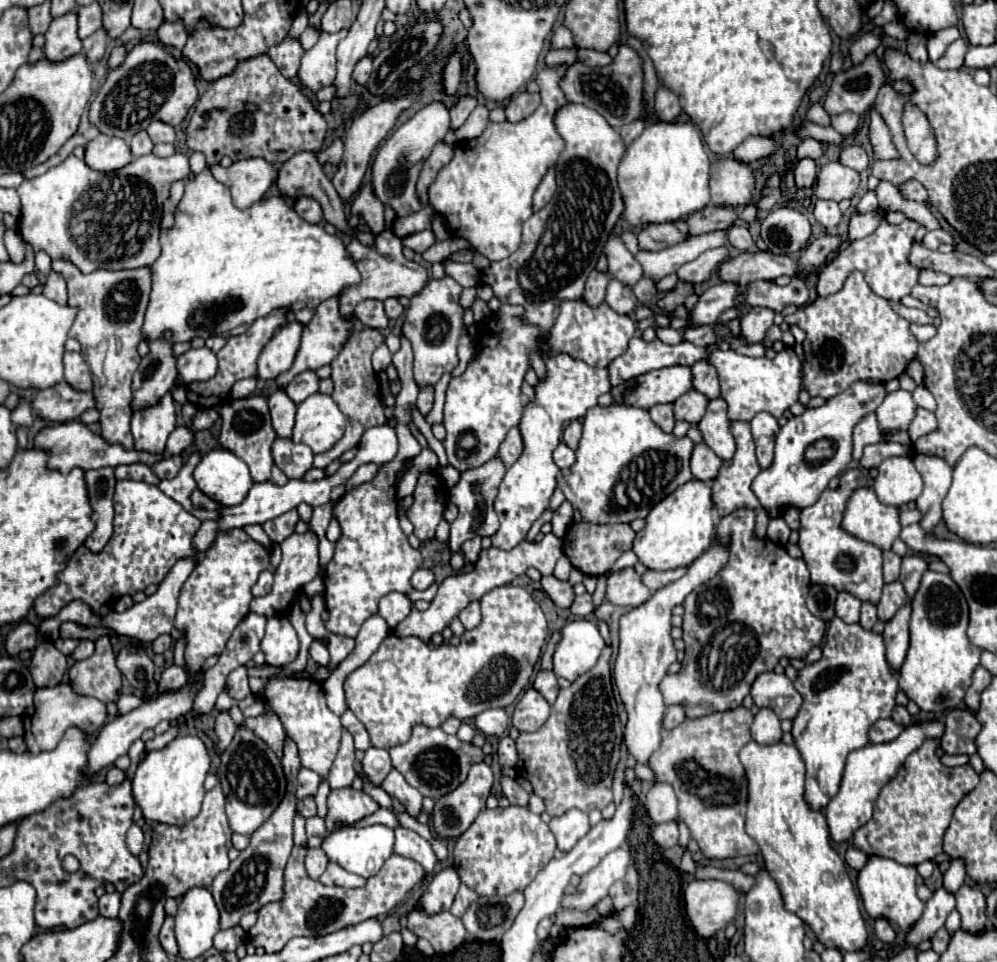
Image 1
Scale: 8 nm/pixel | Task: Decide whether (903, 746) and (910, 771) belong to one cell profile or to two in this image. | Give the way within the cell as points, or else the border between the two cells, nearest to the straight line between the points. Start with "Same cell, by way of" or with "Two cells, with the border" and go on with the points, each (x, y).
Two cells, with the border (873, 811), (875, 800), (881, 788), (897, 774), (899, 768), (905, 763), (907, 756), (917, 750), (917, 748), (920, 748), (927, 738), (940, 739)

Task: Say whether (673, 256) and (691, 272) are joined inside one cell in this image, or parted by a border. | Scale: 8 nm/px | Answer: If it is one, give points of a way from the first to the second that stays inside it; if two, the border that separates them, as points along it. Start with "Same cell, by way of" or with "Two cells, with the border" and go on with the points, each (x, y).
Two cells, with the border (677, 273), (677, 270), (683, 264), (696, 260), (703, 252), (713, 248), (725, 247)

